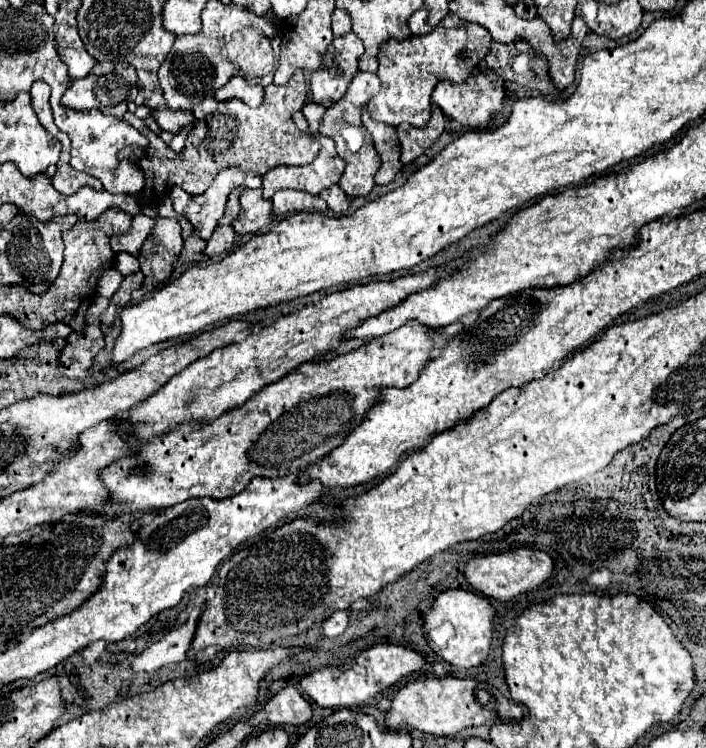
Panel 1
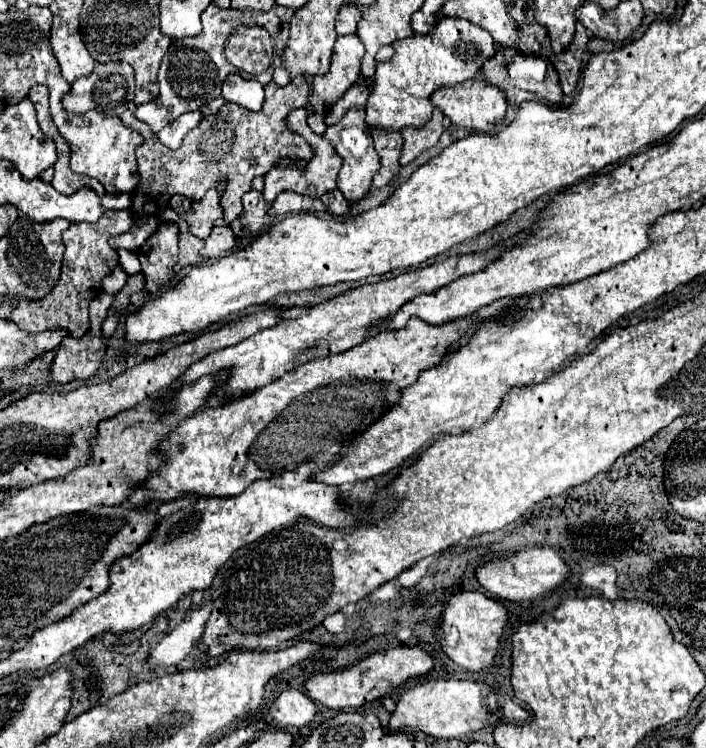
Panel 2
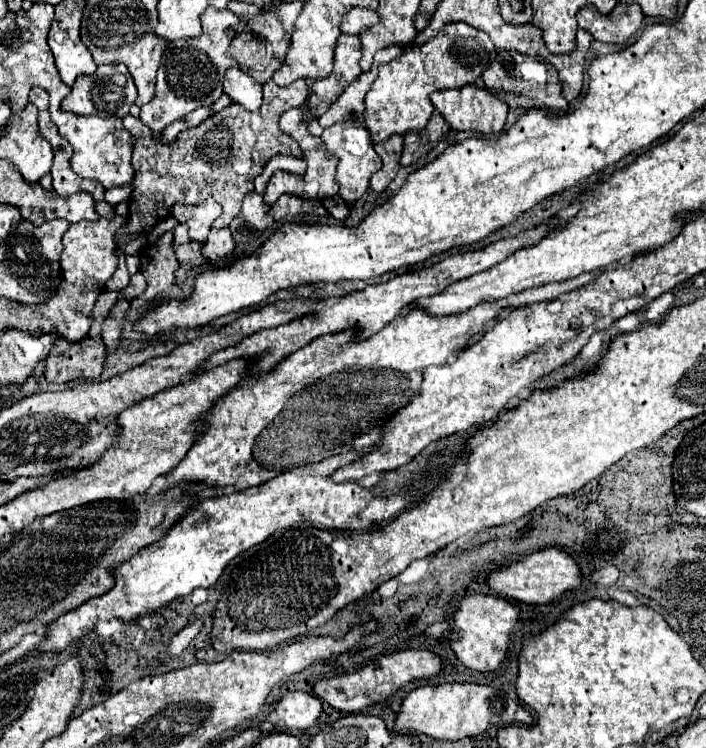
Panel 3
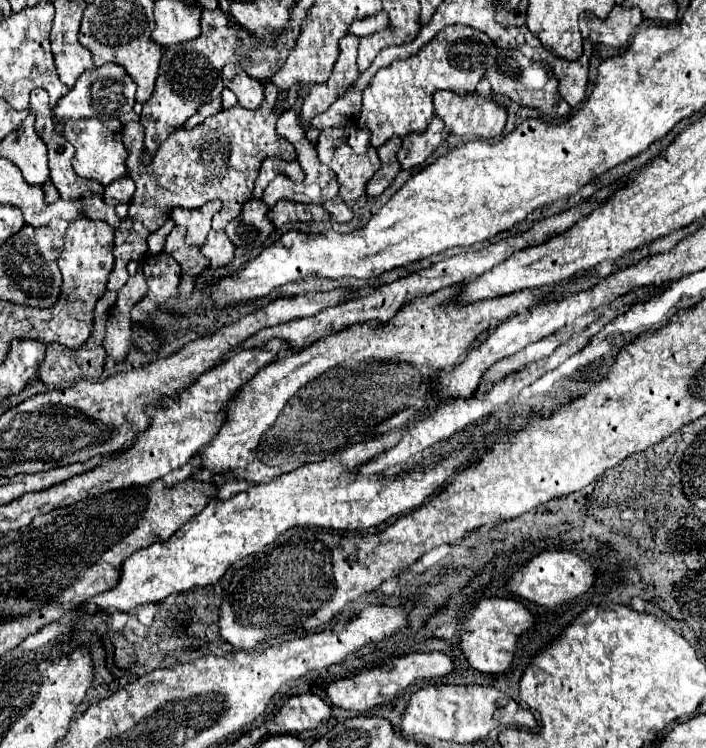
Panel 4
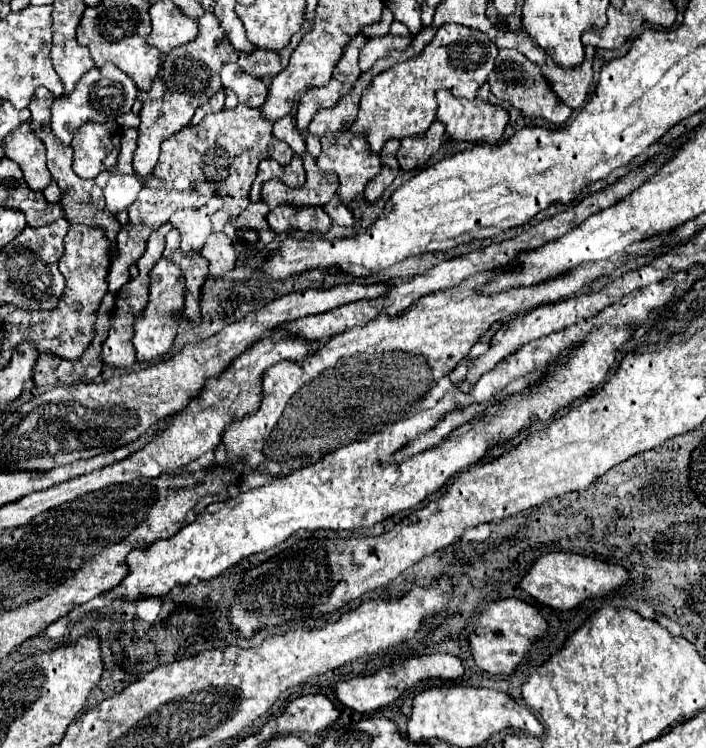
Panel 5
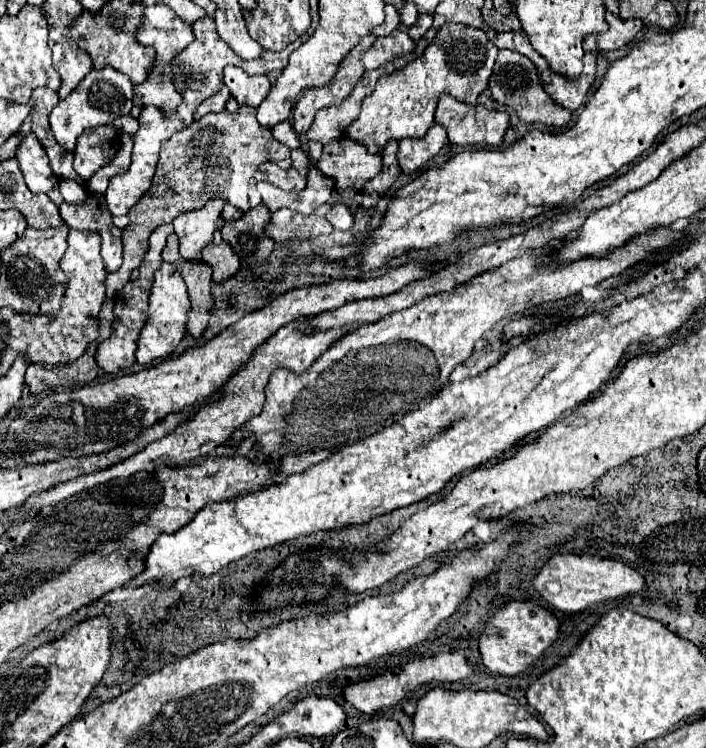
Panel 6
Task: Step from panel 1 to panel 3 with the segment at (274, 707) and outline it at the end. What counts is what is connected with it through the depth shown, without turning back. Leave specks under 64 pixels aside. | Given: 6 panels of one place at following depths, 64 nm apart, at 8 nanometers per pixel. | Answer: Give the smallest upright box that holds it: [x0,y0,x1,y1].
[274,692,322,728]

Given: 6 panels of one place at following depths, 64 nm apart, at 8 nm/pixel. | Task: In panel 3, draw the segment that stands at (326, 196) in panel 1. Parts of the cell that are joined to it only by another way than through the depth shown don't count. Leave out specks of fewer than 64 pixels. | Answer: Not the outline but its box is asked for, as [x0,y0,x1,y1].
[324,198,348,220]

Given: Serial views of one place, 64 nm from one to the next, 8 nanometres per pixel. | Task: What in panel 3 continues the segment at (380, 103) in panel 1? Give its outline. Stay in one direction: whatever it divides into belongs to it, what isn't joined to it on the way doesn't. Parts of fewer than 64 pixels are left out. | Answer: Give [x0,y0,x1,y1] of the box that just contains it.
[364,22,496,144]

